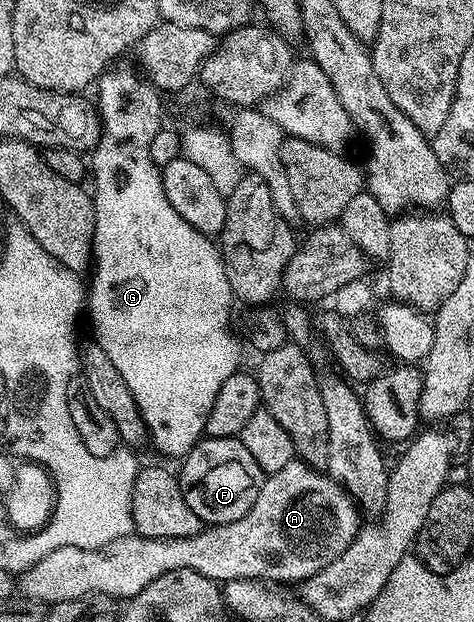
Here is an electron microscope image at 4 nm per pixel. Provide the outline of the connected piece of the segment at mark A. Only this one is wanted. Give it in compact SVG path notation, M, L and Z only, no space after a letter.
M296 458L288 462L284 470L271 472L263 479L260 494L256 494L256 502L252 502L252 510L248 510L244 518L236 518L236 522L211 524L191 536L167 540L131 534L124 538L116 538L102 548L60 546L60 550L44 554L40 562L21 573L20 592L22 588L21 595L25 599L35 600L43 606L85 596L129 598L140 594L150 582L155 582L156 578L170 570L196 570L196 574L204 574L204 578L212 578L219 582L259 579L294 586L307 580L312 574L324 570L328 562L336 562L336 558L340 558L340 554L348 550L360 527L358 516L360 517L360 509L354 503L354 499L329 474L311 468L309 464L304 464Z

